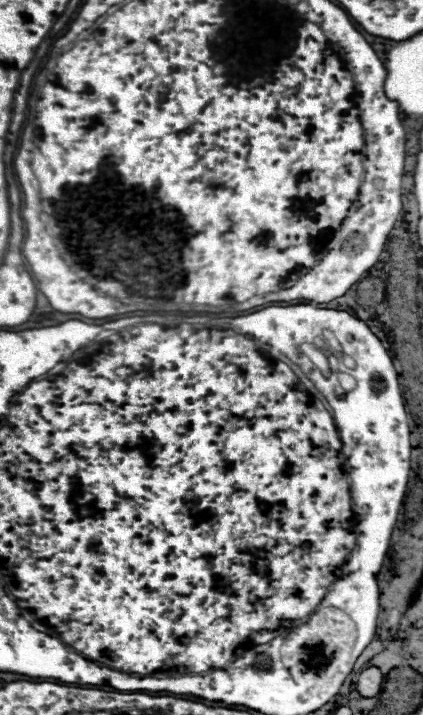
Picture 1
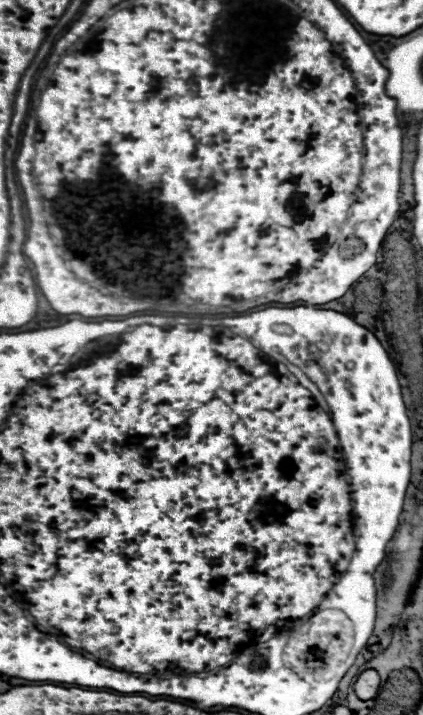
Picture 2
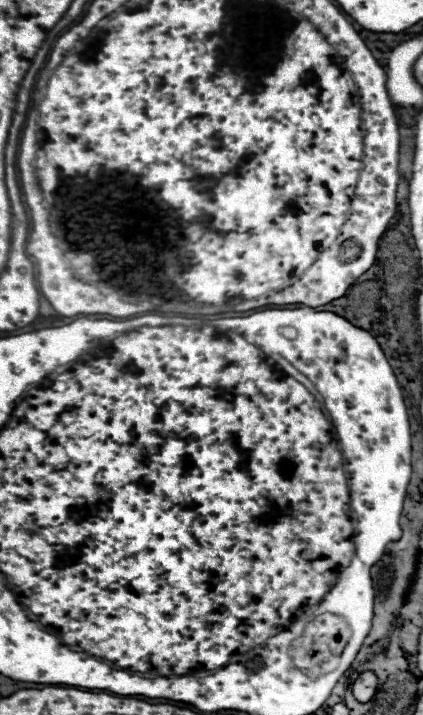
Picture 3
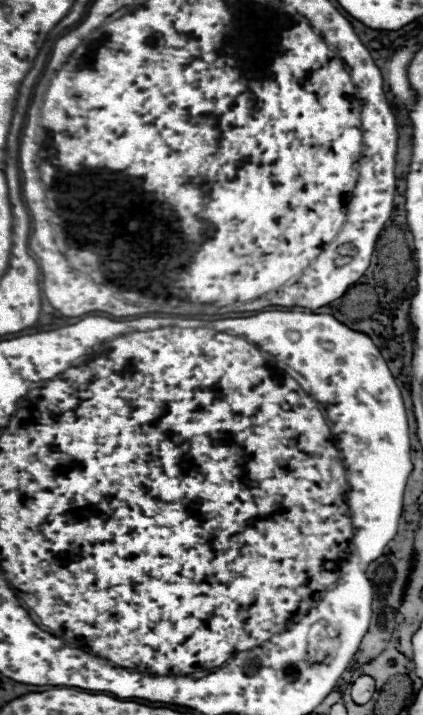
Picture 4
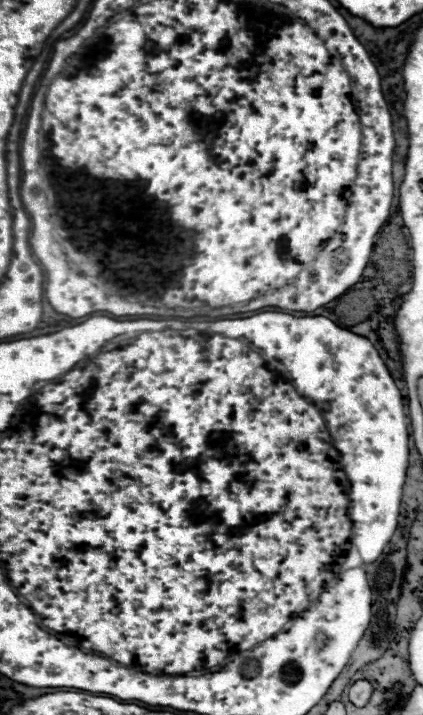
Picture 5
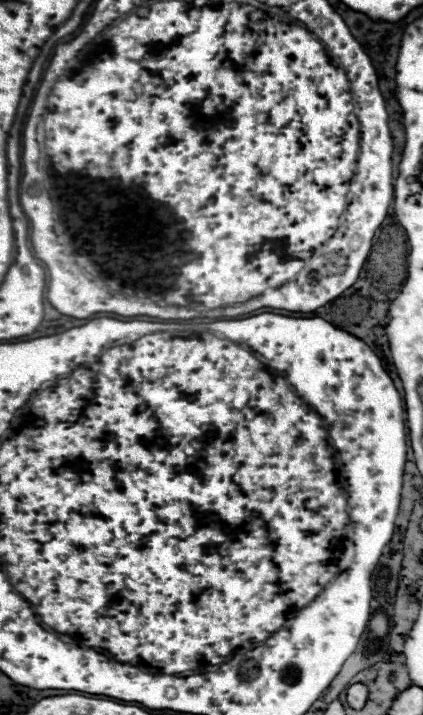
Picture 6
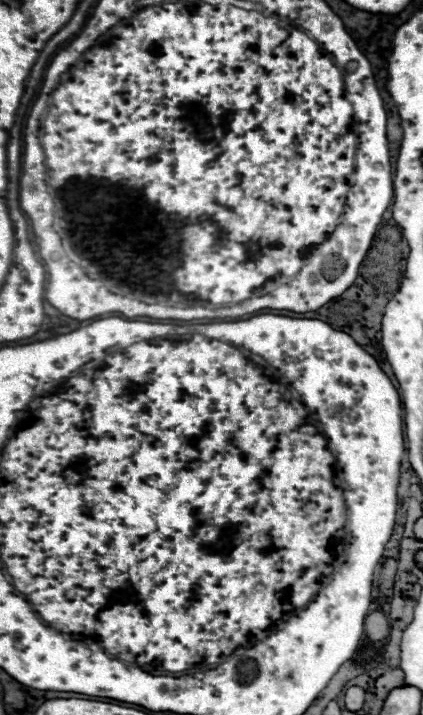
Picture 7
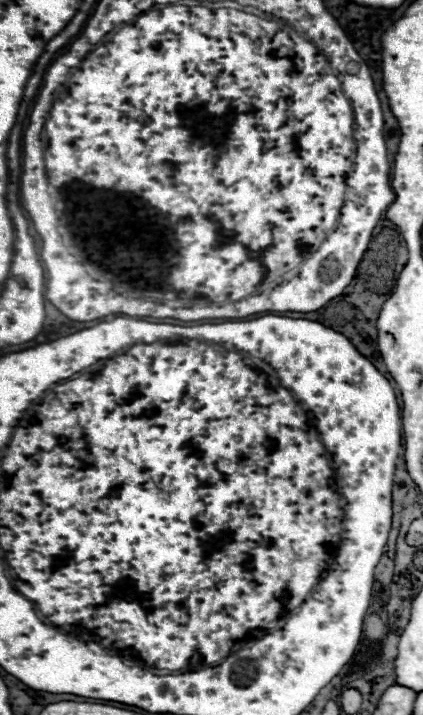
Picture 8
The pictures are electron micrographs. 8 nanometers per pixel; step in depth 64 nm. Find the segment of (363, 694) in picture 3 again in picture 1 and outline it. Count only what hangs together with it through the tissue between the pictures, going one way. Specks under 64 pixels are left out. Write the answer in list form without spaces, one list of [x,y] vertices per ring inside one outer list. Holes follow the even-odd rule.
[[[368,668],[360,674],[360,680],[358,680],[358,692],[362,696],[374,696],[376,692],[380,692],[380,686],[382,686],[382,680],[384,680],[384,674],[380,668]]]

